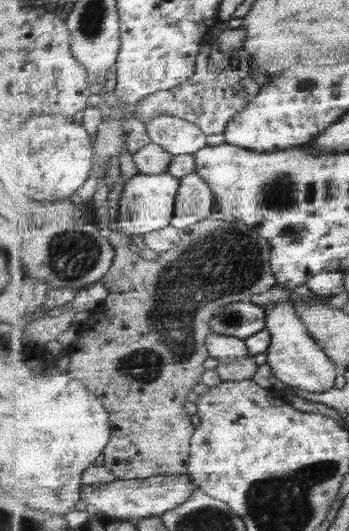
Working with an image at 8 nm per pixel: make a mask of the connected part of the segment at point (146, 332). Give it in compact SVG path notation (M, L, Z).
M214 215L209 219L180 230L180 235L182 238L181 244L167 252L159 253L158 259L154 261L143 259L135 252L130 253L123 242L117 243L113 266L102 278L102 281L106 283L110 290L110 295L105 299L103 306L93 311L86 321L78 325L77 338L73 339L71 344L63 350L70 360L68 375L74 377L75 380L81 381L87 388L91 388L90 392L94 393L103 402L103 406L111 414L111 429L114 431L111 434L110 443L105 448L104 466L109 468L117 479L121 480L146 479L157 475L167 476L168 474L188 474L192 439L195 436L196 428L191 424L191 414L187 412L185 404L187 404L189 394L193 393L193 388L197 384L202 384L203 375L207 371L203 368L203 362L210 356L206 338L212 332L211 319L227 304L247 301L253 294L267 292L267 290L273 288L273 285L278 284L276 274L272 271L272 264L270 263L272 246L256 230L250 228L243 221L238 220L236 223L235 221L224 222L220 215Z

